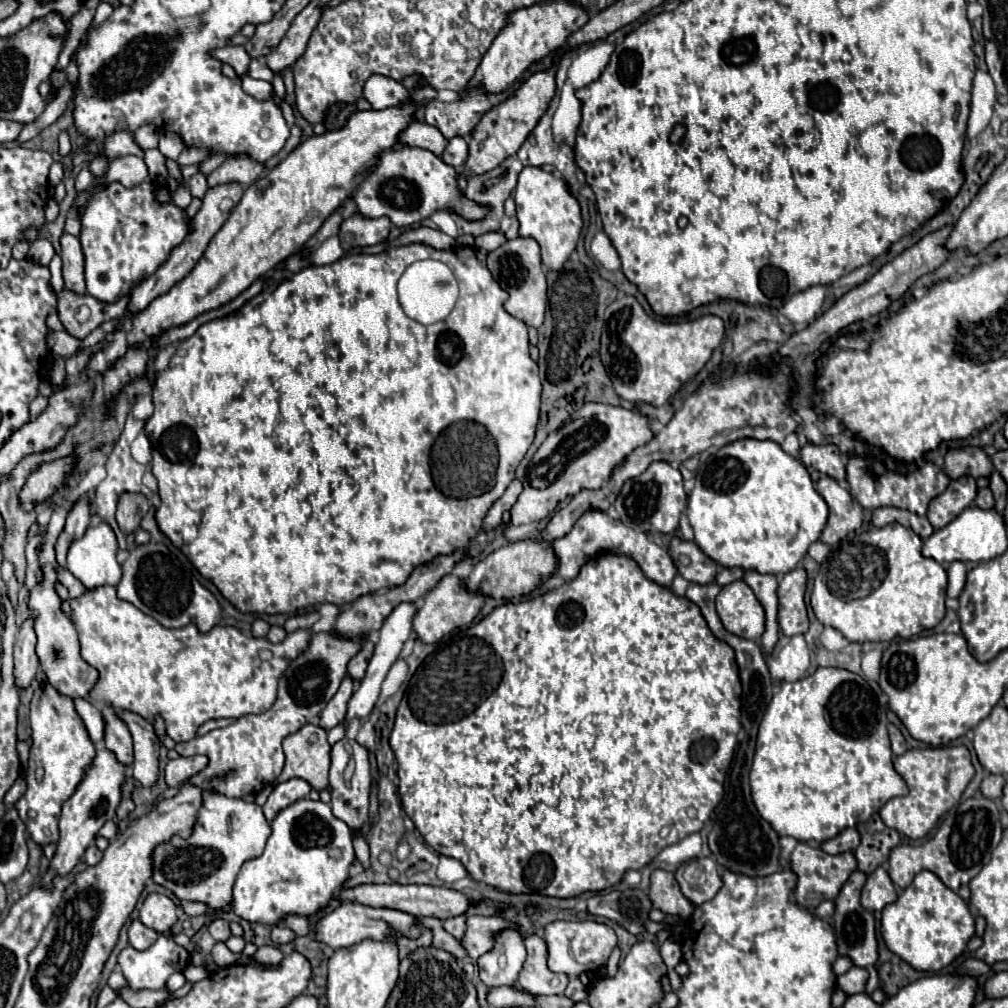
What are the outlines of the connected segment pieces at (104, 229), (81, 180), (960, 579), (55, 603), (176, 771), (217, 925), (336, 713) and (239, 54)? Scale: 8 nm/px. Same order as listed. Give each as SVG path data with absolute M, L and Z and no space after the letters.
M141 182L135 188L125 188L121 184L107 184L101 192L97 192L81 216L81 244L85 252L85 282L87 282L87 294L97 298L99 302L117 302L123 296L129 296L135 286L141 284L141 280L149 278L169 256L169 252L183 242L183 238L189 232L185 210L169 204L157 204L153 198L155 184L153 182Z
M83 168L83 170L79 172L77 180L75 180L75 190L77 190L77 194L81 194L83 190L87 190L87 188L91 186L91 182L93 182L93 178L91 178L89 168Z
M953 562L947 570L947 576L949 576L949 588L947 588L947 596L949 598L957 598L965 586L965 564L963 562Z
M63 500L63 504L57 504L53 508L51 520L47 524L45 536L41 540L37 558L39 558L39 566L41 566L41 578L31 586L29 592L29 610L33 614L35 620L35 634L37 634L37 658L39 664L43 668L43 672L47 674L49 684L63 696L69 698L87 698L89 690L93 690L93 686L97 684L97 670L93 670L93 666L89 666L83 658L81 658L81 648L79 648L79 634L71 622L71 618L61 610L61 598L57 594L57 562L55 562L55 542L57 536L61 534L63 526L65 526L65 518L69 514L69 510L73 508L73 500Z
M191 756L191 758L177 758L177 760L169 760L167 768L165 768L165 782L175 788L185 784L191 776L199 774L205 766L209 764L209 758L205 756Z
M215 920L209 924L209 932L215 938L215 942L227 942L231 938L231 930L229 930L229 922L225 920Z
M347 676L343 682L341 682L341 688L339 692L331 698L331 702L325 706L325 710L321 712L319 716L319 726L323 730L331 730L335 728L337 724L341 724L345 720L345 712L347 712L347 702L353 694L353 680Z
M225 46L221 50L211 50L209 54L211 54L211 58L217 58L219 62L233 66L233 70L237 72L239 78L241 76L247 76L251 58L247 56L247 52L245 52L243 46Z

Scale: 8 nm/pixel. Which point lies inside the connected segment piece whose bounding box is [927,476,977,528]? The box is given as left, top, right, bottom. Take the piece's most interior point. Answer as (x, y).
(961, 493)

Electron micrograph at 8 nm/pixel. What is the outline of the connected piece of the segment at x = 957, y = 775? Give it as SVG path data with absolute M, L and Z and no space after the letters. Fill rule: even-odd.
M965 746L913 748L913 750L907 750L905 754L893 758L893 766L895 766L897 774L907 782L909 794L891 798L879 810L879 814L881 814L881 820L889 828L895 828L899 834L905 834L909 838L927 836L937 826L939 818L959 802L967 782L975 774L975 770L971 766L969 750ZM949 804L953 804L953 806L949 806Z

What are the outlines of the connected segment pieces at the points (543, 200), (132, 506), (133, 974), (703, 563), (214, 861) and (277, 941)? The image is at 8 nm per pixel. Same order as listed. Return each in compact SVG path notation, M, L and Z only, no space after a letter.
M527 166L519 174L513 198L517 206L519 236L537 240L537 244L541 246L541 260L547 270L561 270L561 266L575 250L575 244L583 228L581 208L577 200L567 192L565 180L555 178L551 172L545 172L541 168Z
M121 494L117 502L117 524L125 534L131 534L139 528L141 518L147 514L149 502L143 494Z
M161 934L153 946L143 952L127 946L119 954L119 966L131 990L159 990L173 972L183 972L189 964L189 952Z
M673 538L671 556L679 574L689 582L709 584L717 576L719 566L695 542Z
M205 792L193 834L187 840L179 836L159 844L153 852L153 882L171 890L179 900L203 902L211 910L231 912L231 890L239 868L263 854L269 838L269 822L255 802L227 798L219 792Z
M273 926L271 940L273 940L275 946L281 946L281 944L287 944L287 942L293 942L295 932L291 928L287 928L287 926Z

